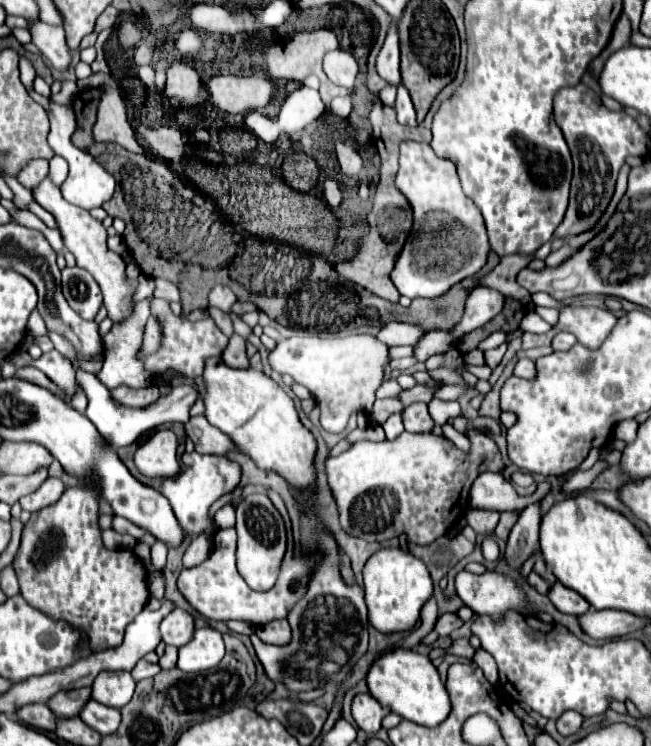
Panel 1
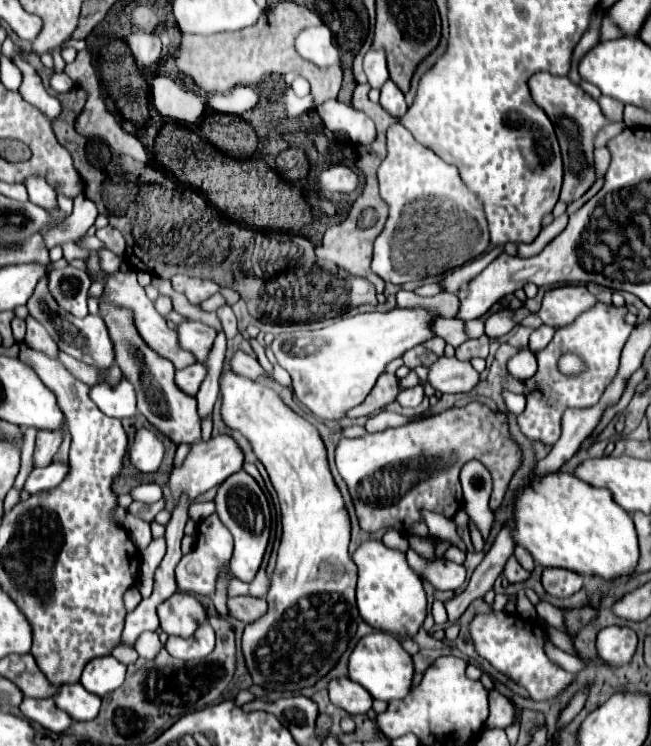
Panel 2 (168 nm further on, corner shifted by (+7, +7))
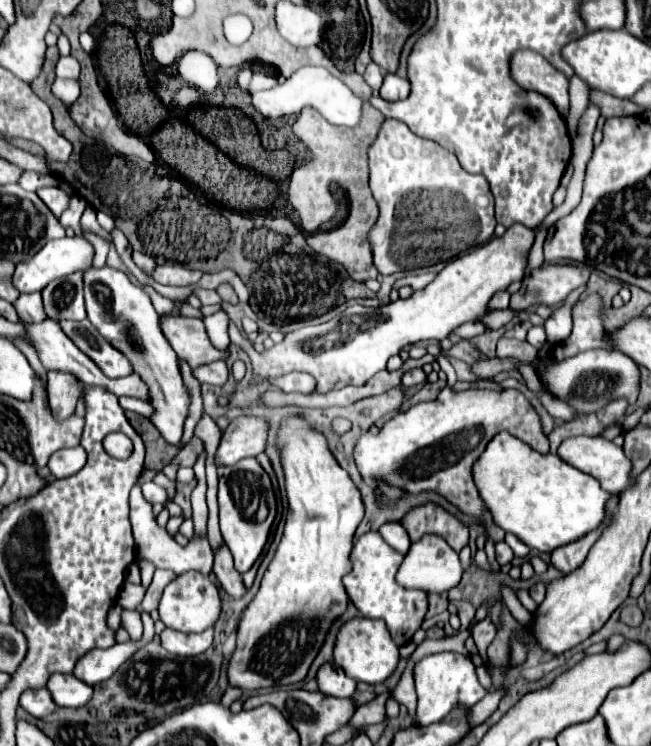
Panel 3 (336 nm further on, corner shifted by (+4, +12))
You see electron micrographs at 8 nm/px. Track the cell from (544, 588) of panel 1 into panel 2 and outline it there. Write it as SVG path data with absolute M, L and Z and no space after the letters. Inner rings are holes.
M509 557L505 569L503 569L503 577L509 581L509 583L523 583L527 577L529 577L529 571L525 571L515 557Z

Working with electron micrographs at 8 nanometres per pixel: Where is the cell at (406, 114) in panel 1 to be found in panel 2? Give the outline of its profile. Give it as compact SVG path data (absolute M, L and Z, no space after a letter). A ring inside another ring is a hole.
M391 79L381 87L381 101L379 103L391 115L403 115L407 111L407 103L403 99L403 93L401 93L401 89Z

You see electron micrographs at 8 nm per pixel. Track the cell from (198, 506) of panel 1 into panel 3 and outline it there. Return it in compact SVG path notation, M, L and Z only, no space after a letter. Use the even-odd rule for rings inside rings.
M240 416L230 422L230 426L222 432L220 446L214 454L216 468L232 466L244 458L258 456L266 444L266 422L262 418Z

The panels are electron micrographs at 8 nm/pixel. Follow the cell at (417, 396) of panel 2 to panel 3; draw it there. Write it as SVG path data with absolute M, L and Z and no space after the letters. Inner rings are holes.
M416 368L412 372L406 372L404 378L402 378L402 386L406 386L406 388L408 386L420 386L424 382L426 382L426 374L424 374L422 368Z

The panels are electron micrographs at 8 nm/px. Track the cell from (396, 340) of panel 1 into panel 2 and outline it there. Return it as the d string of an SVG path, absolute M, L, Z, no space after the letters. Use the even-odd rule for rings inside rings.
M439 317L439 319L435 319L433 329L435 329L435 335L443 337L453 347L459 347L461 343L465 343L469 339L465 333L465 321L457 319L457 317L453 317L453 319Z

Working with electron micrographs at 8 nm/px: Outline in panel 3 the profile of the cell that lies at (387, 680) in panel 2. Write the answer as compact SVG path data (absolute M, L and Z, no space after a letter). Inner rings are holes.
M354 618L346 622L338 634L336 648L334 648L334 662L340 664L344 672L356 682L382 684L396 672L398 662L400 662L400 650L394 644L384 620Z

